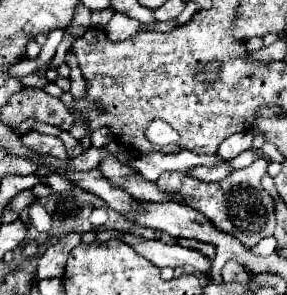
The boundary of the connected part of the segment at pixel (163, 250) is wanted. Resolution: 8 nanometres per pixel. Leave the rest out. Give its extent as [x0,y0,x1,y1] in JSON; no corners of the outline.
[121,234,213,276]

